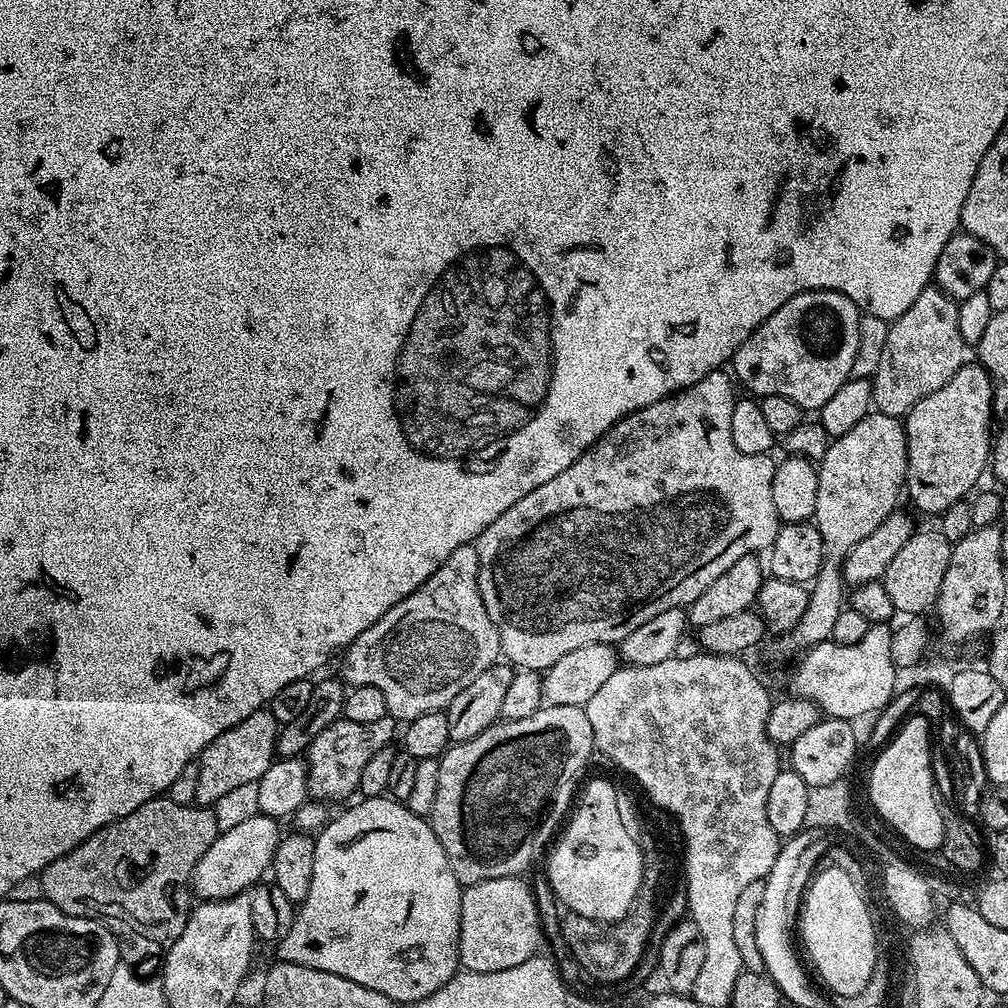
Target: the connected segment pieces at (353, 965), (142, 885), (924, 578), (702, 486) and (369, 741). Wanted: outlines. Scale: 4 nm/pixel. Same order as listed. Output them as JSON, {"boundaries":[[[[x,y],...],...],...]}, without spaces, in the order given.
{"boundaries":[[[[387,795],[370,796],[359,802],[361,804],[346,809],[341,816],[333,815],[315,837],[314,878],[310,878],[310,894],[306,894],[304,901],[295,909],[292,925],[286,938],[278,941],[279,959],[285,964],[297,964],[330,974],[338,974],[342,978],[350,978],[350,982],[358,982],[358,986],[366,986],[370,990],[378,990],[378,994],[386,994],[396,1001],[397,1005],[410,1006],[434,994],[434,990],[446,986],[446,982],[450,982],[450,978],[455,976],[461,967],[460,893],[462,886],[458,878],[454,878],[454,870],[450,870],[446,850],[442,850],[442,842],[438,842],[431,823],[425,817],[412,813],[407,803],[391,799]]],[[[167,798],[151,800],[138,806],[134,814],[110,822],[74,846],[74,850],[50,862],[50,866],[39,873],[43,899],[71,916],[106,922],[121,943],[121,961],[139,966],[143,960],[163,957],[168,948],[174,946],[178,934],[182,934],[190,911],[188,896],[192,871],[198,866],[198,858],[210,850],[217,835],[216,819],[207,807],[176,804]]],[[[939,530],[932,532],[913,531],[912,536],[894,554],[890,566],[886,566],[882,583],[886,593],[890,594],[895,611],[905,617],[919,617],[927,613],[935,605],[938,598],[938,590],[942,590],[942,578],[946,578],[946,566],[950,566],[950,554],[952,553],[953,541],[946,538]]],[[[727,371],[712,372],[681,392],[674,392],[650,406],[623,416],[587,452],[583,452],[571,466],[562,470],[562,474],[530,490],[526,498],[518,498],[510,510],[498,514],[498,518],[494,518],[494,522],[482,530],[482,534],[474,541],[478,554],[478,590],[482,594],[486,614],[490,614],[490,622],[494,622],[498,630],[500,651],[507,663],[526,672],[543,673],[554,666],[562,654],[570,654],[570,650],[578,650],[578,646],[619,645],[626,634],[630,634],[630,630],[638,630],[642,622],[650,622],[650,618],[662,614],[662,610],[687,609],[688,605],[696,601],[698,594],[702,594],[702,590],[711,586],[721,574],[726,574],[726,570],[730,570],[738,558],[771,549],[782,523],[780,515],[774,510],[774,470],[777,461],[771,460],[773,457],[768,454],[742,454],[742,450],[734,446],[734,437],[730,435],[730,418],[734,415],[738,393],[732,389],[732,384],[733,377]]],[[[393,716],[378,718],[378,722],[350,722],[343,718],[335,720],[322,734],[318,734],[310,742],[306,753],[308,765],[308,790],[315,799],[324,802],[333,796],[340,800],[343,796],[355,793],[360,787],[362,770],[366,762],[378,754],[378,750],[389,747],[392,739],[398,736],[398,721]]]]}

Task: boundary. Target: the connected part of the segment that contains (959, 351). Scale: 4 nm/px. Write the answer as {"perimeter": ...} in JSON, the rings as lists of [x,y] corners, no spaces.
{"perimeter":[[[935,286],[918,294],[918,302],[896,320],[887,325],[884,345],[880,348],[880,361],[876,376],[871,377],[872,403],[879,411],[897,418],[907,417],[908,411],[926,394],[942,390],[954,374],[970,360],[970,345],[958,330],[959,303]]]}

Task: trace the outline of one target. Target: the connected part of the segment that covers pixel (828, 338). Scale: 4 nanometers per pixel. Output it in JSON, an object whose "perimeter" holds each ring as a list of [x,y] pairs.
{"perimeter":[[[814,290],[798,294],[790,298],[786,306],[778,306],[778,310],[774,310],[762,326],[753,330],[749,340],[738,346],[730,361],[731,371],[739,383],[741,380],[750,391],[757,392],[752,393],[757,397],[781,396],[790,398],[802,409],[818,410],[830,402],[830,398],[834,398],[834,394],[838,394],[838,390],[853,375],[852,367],[860,352],[860,319],[860,309],[840,292]]]}

